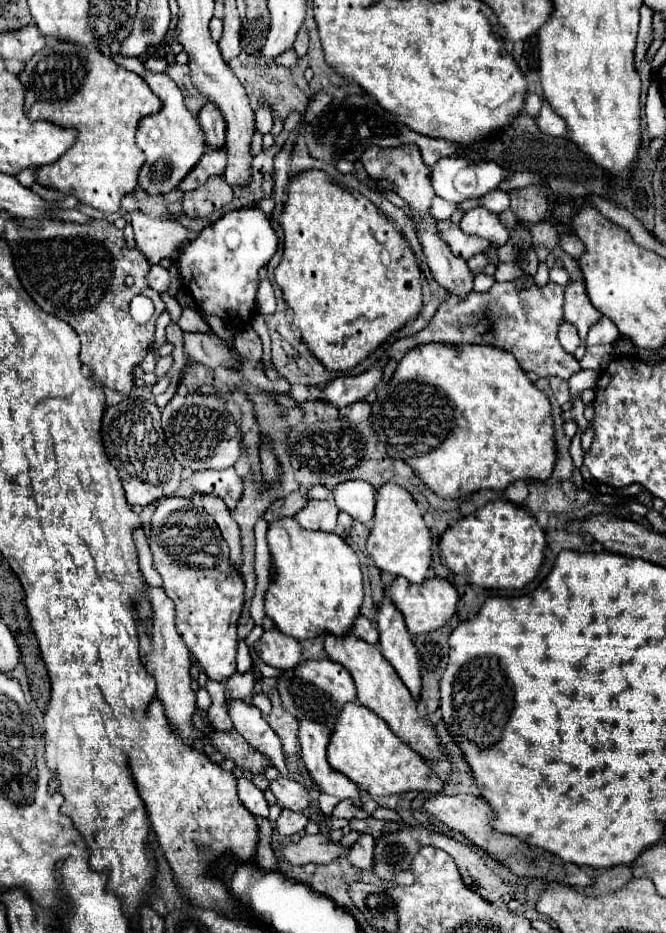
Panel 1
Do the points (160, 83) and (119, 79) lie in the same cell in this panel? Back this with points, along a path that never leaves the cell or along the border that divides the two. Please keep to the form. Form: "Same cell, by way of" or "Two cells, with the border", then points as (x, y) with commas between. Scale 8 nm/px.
Two cells, with the border (131, 72), (144, 78), (150, 89), (155, 93), (155, 96), (162, 102), (161, 109), (158, 112), (141, 118), (136, 136)

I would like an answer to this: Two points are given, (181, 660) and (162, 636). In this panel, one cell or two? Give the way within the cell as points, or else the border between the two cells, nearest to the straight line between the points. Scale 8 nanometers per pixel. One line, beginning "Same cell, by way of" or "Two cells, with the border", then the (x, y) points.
Same cell, by way of (173, 646)

